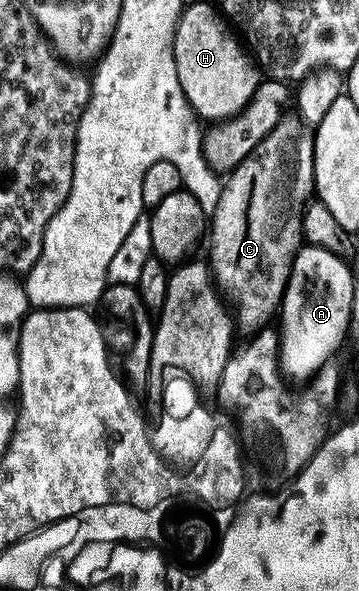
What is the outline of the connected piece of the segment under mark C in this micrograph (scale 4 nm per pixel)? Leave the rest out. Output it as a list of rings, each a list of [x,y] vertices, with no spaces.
[[[284,115],[282,119],[276,122],[270,133],[264,137],[263,141],[252,150],[250,154],[240,164],[229,172],[223,185],[223,193],[217,202],[214,212],[209,216],[209,240],[211,236],[211,260],[209,259],[209,267],[218,291],[222,293],[228,301],[229,299],[235,303],[235,320],[234,323],[247,331],[247,334],[254,333],[256,330],[264,327],[268,323],[267,320],[276,315],[283,303],[283,291],[287,288],[287,279],[291,273],[291,263],[295,261],[295,256],[298,254],[301,247],[301,241],[304,239],[303,221],[301,213],[305,205],[312,199],[315,190],[315,171],[313,170],[313,158],[315,157],[315,133],[307,124],[300,119],[298,115]]]

